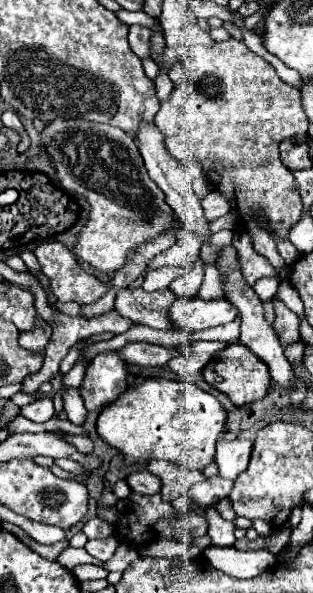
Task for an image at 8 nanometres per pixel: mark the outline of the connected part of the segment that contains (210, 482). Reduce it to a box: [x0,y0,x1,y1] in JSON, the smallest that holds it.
[190,477,234,507]

